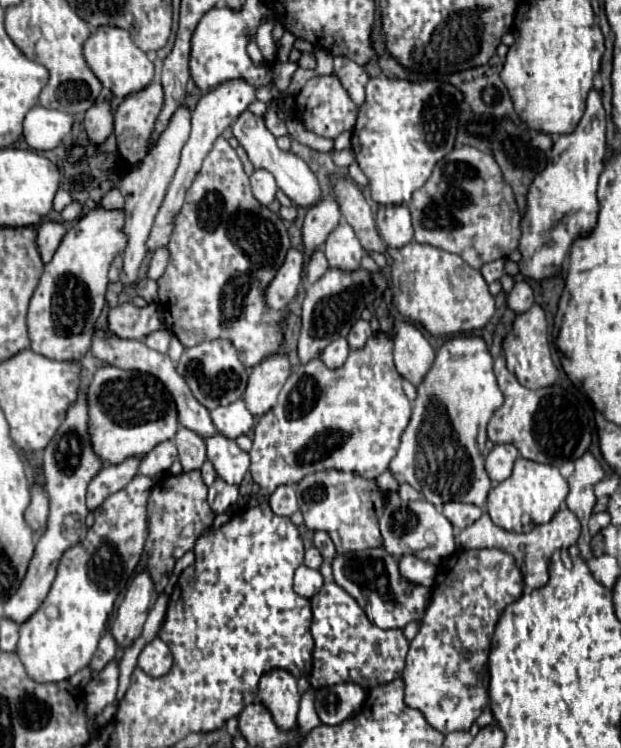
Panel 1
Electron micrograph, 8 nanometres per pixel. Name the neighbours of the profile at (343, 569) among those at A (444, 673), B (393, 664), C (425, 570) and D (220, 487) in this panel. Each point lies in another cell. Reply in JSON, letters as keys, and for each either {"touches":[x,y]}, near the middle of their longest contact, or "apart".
{"A":{"touches":[428,604]},"B":{"touches":[364,610]},"C":{"touches":[408,579]},"D":"apart"}

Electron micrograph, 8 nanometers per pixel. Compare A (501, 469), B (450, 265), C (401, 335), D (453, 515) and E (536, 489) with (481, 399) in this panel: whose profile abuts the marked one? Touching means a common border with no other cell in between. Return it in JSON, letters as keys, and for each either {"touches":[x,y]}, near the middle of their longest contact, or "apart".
{"A":{"touches":[485,469]},"B":{"touches":[459,334]},"C":{"touches":[428,367]},"D":{"touches":[462,502]},"E":{"touches":[487,495]}}

